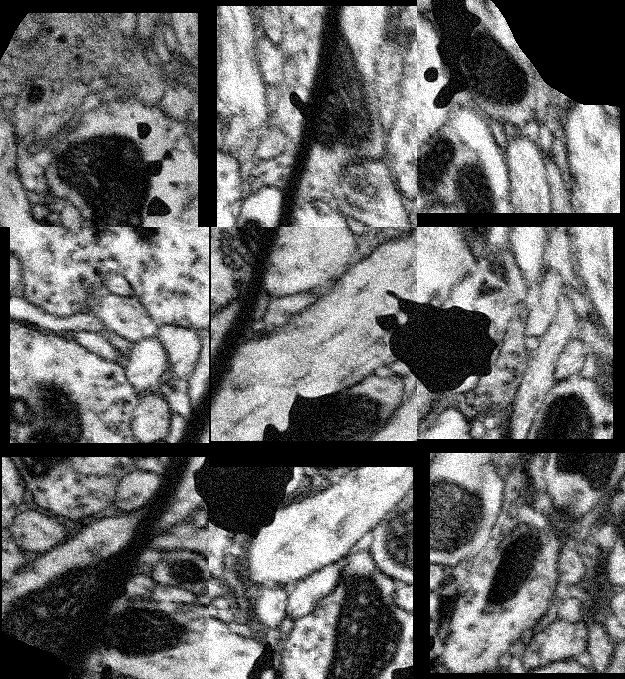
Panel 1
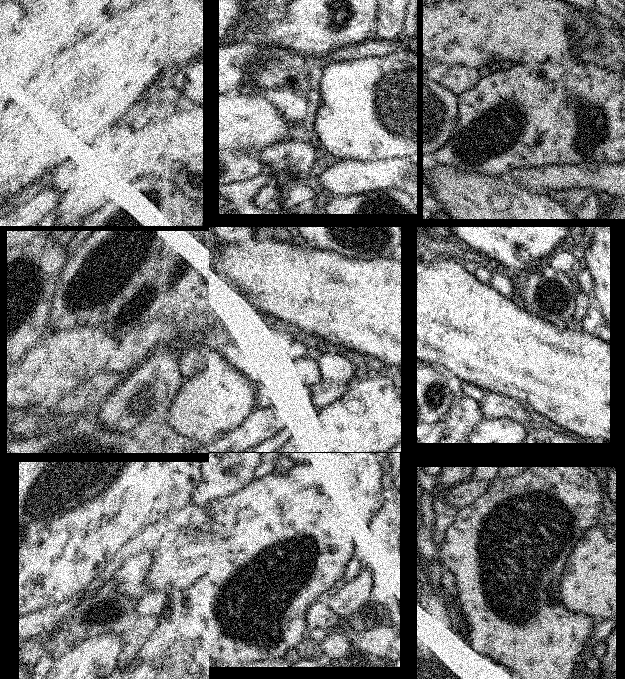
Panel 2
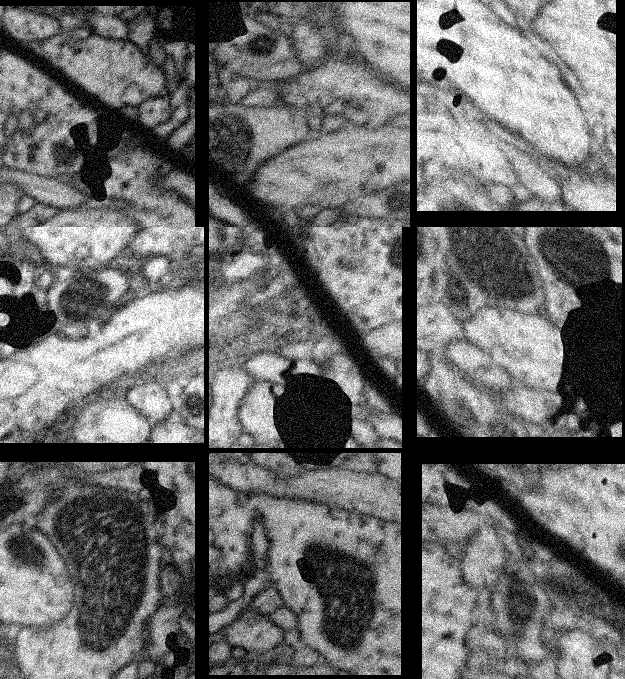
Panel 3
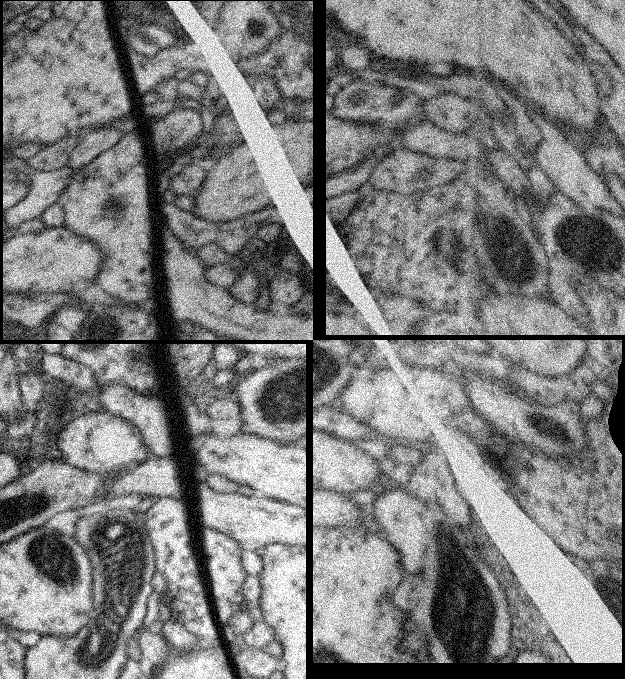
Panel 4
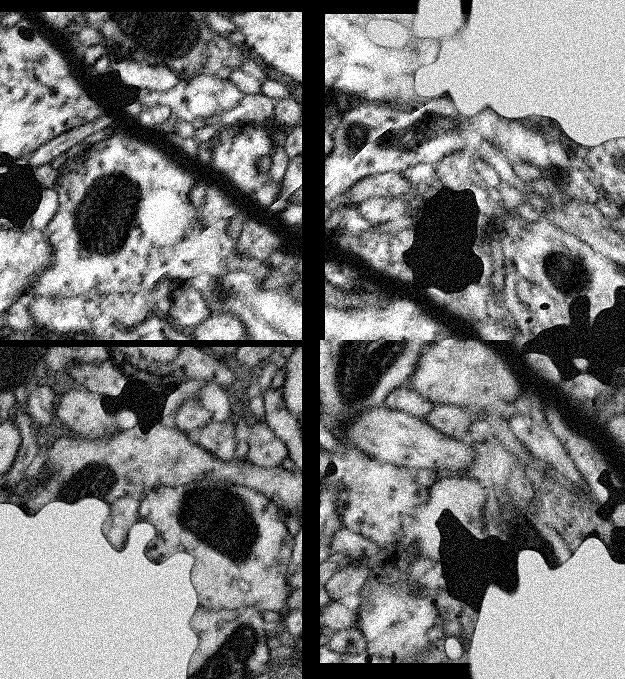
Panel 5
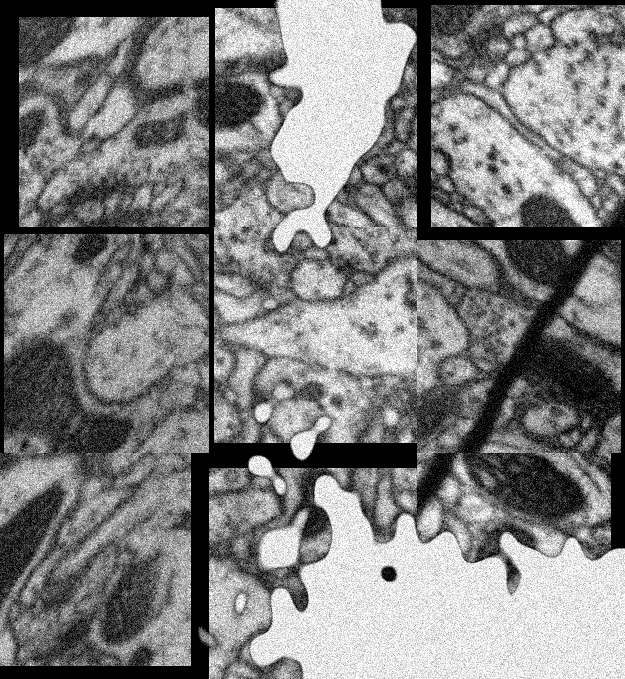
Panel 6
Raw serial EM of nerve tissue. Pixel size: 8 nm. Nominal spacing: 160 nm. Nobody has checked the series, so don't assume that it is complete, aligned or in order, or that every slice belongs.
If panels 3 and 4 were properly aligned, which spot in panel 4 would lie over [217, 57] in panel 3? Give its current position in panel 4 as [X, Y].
[230, 40]

